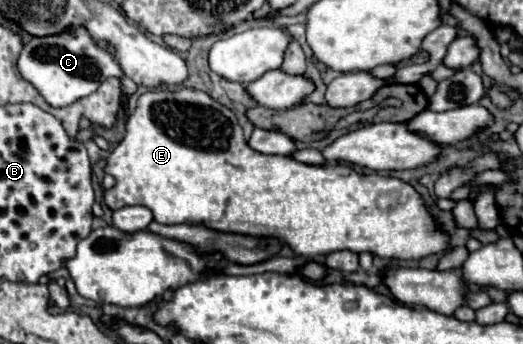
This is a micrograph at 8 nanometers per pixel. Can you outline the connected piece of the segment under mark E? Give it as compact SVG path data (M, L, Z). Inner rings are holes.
M194 88L144 92L126 122L124 138L106 158L104 172L116 178L116 184L104 192L104 202L110 210L146 206L160 224L194 222L236 234L274 234L306 258L350 250L358 254L370 252L380 258L418 260L448 248L448 236L436 228L420 194L410 184L378 174L360 176L346 164L306 166L294 158L260 154L244 140L234 112Z

